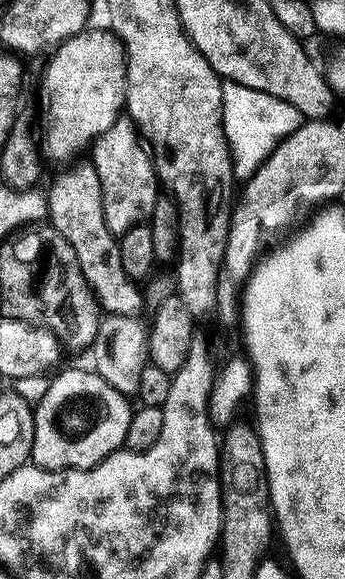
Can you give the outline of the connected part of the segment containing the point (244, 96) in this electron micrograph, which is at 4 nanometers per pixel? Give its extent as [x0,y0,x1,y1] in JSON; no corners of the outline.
[221,81,303,181]

